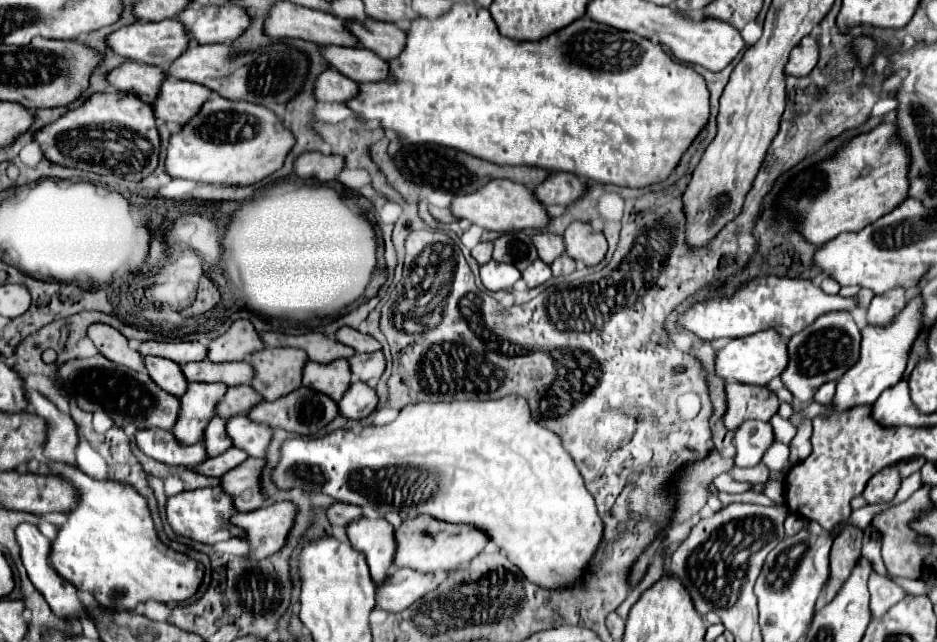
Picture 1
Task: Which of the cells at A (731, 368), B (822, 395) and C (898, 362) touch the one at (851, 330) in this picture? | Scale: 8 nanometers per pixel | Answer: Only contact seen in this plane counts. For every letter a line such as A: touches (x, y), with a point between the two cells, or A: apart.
A: touches (787, 360)
B: touches (822, 384)
C: touches (856, 359)

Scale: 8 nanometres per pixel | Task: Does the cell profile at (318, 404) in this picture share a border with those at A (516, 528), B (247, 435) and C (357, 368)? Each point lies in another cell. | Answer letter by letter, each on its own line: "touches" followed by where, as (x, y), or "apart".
A: touches (303, 437)
B: touches (258, 422)
C: apart

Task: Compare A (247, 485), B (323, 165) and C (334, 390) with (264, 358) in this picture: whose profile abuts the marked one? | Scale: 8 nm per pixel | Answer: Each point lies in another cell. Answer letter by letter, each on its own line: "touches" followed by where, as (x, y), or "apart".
A: apart
B: apart
C: touches (302, 371)

